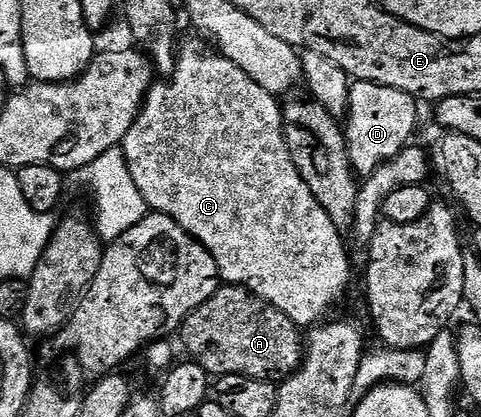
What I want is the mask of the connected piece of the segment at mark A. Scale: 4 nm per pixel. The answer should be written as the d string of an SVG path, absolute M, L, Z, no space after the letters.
M220 285L219 290L213 292L213 296L209 296L209 300L205 300L205 304L201 304L201 308L194 310L183 322L182 334L183 346L191 353L188 355L212 376L249 376L253 380L281 384L299 370L303 355L306 354L305 338L300 327L285 312L281 312L264 298L257 297L244 286Z

